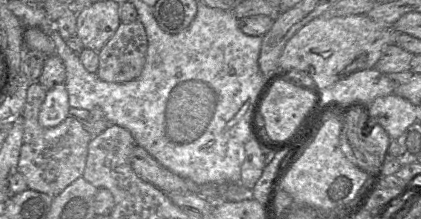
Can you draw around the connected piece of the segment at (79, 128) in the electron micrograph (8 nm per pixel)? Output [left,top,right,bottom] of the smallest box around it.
[17,81,92,197]

